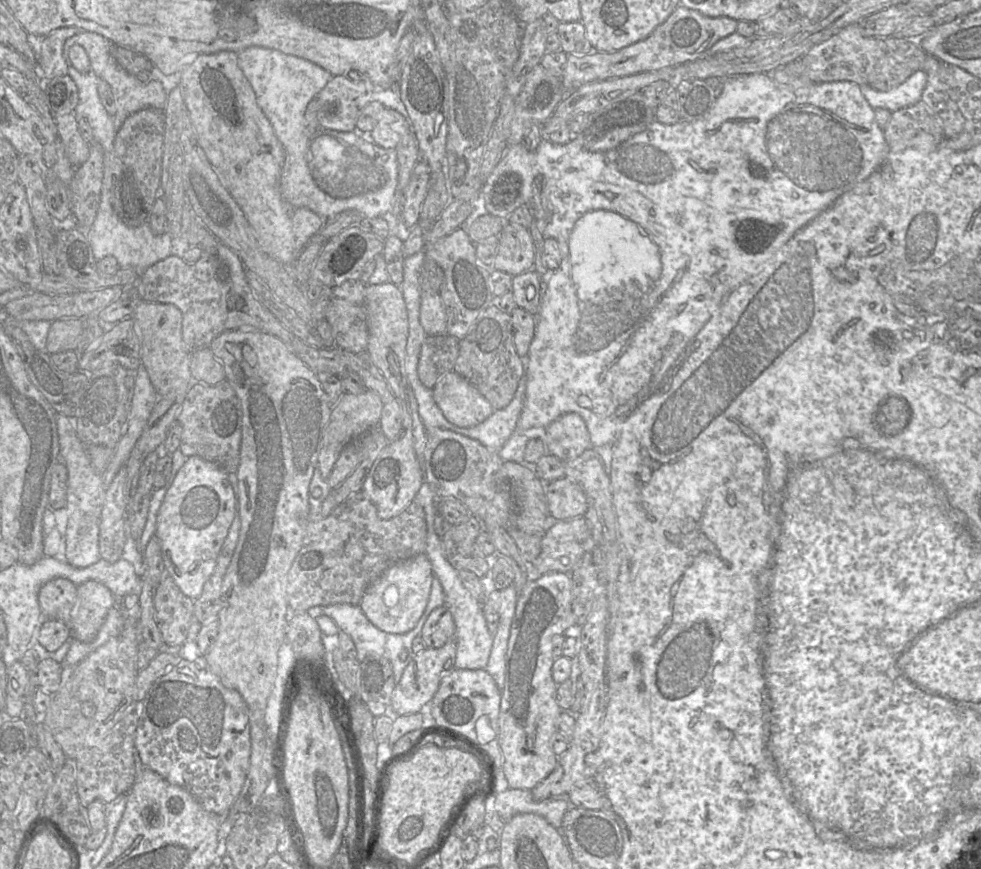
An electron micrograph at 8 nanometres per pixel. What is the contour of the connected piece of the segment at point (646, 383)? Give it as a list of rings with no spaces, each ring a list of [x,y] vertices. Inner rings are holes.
[[[753,73],[729,78],[709,77],[705,81],[719,96],[714,106],[702,118],[670,125],[656,121],[644,131],[633,135],[610,150],[588,151],[577,137],[567,144],[555,144],[542,140],[534,151],[527,150],[522,144],[505,148],[501,160],[480,188],[478,207],[508,223],[508,217],[516,208],[526,206],[538,230],[545,238],[554,239],[558,246],[561,245],[561,241],[569,242],[569,257],[562,257],[560,274],[554,274],[552,271],[546,278],[539,310],[535,315],[535,334],[524,359],[525,374],[520,379],[514,398],[505,408],[495,410],[486,420],[476,426],[459,427],[449,422],[437,406],[432,389],[425,387],[418,377],[417,365],[421,345],[427,337],[419,321],[419,277],[426,255],[424,250],[421,250],[404,259],[403,281],[397,286],[401,289],[408,314],[405,369],[408,382],[418,403],[419,416],[427,431],[431,428],[447,429],[475,439],[489,450],[498,452],[515,431],[545,429],[560,416],[576,413],[586,424],[590,436],[590,448],[611,447],[631,413],[648,399],[661,383],[669,380],[665,380],[665,376],[670,368],[725,298],[746,280],[760,273],[797,231],[831,207],[839,197],[878,171],[890,152],[884,132],[875,120],[875,109],[862,94],[860,85],[855,82],[833,81],[789,90],[777,84],[772,74],[769,73]]]

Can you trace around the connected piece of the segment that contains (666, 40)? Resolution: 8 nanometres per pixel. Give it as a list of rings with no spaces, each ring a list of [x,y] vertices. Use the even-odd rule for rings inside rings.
[[[679,5],[647,38],[616,52],[606,53],[594,50],[587,55],[567,54],[568,58],[562,74],[563,84],[570,92],[588,82],[656,71],[706,57],[706,51],[709,48],[720,39],[735,33],[737,27],[738,21],[733,18],[713,18]]]

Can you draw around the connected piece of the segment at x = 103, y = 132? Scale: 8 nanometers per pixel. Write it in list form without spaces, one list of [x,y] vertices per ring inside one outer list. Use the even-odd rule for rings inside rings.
[[[69,58],[65,59],[68,75],[78,88],[79,101],[74,110],[76,117],[84,117],[93,130],[94,141],[104,150],[104,154],[113,148],[116,127],[113,117],[107,112],[98,95],[99,77],[93,72],[82,73],[77,70]]]

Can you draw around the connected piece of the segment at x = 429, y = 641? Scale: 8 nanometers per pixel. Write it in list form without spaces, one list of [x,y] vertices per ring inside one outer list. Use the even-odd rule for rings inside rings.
[[[446,605],[435,608],[428,616],[420,636],[429,648],[439,648],[454,640],[456,626]]]

